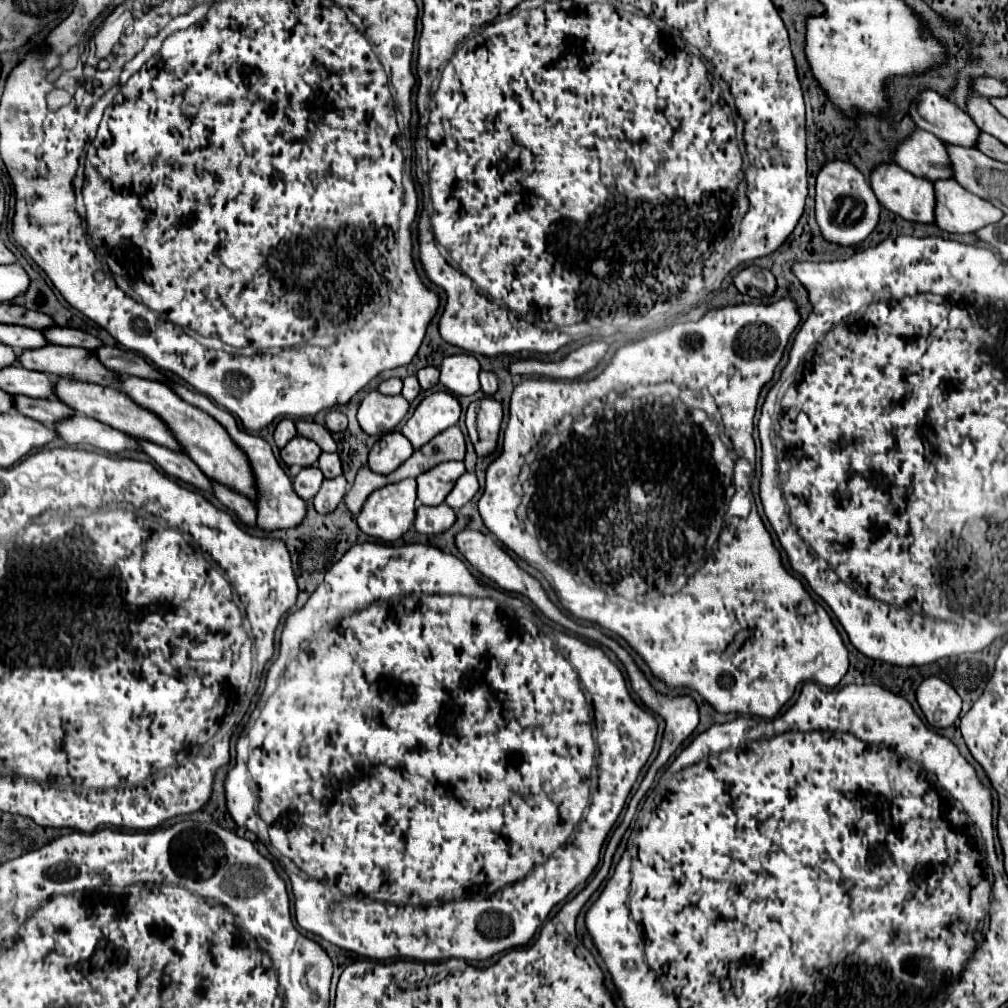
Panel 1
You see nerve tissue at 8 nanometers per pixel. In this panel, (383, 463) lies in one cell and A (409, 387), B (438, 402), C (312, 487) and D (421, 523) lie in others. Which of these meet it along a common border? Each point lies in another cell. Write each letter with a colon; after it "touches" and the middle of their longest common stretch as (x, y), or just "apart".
A: apart
B: touches (406, 438)
C: apart
D: apart

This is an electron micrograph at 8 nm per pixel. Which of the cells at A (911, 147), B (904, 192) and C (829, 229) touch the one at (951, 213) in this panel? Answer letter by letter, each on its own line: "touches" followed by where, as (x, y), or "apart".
A: touches (942, 178)
B: touches (934, 203)
C: apart

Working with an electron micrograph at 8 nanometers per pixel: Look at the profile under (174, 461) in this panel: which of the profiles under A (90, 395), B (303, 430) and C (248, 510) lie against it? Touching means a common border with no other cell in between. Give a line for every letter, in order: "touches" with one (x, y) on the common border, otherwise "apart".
A: touches (156, 443)
B: apart
C: touches (210, 485)

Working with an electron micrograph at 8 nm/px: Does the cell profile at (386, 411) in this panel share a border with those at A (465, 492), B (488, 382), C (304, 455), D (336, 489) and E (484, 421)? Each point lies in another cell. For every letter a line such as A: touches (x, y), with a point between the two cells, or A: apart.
A: apart
B: apart
C: apart
D: apart
E: apart

